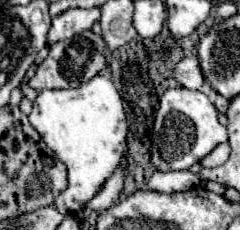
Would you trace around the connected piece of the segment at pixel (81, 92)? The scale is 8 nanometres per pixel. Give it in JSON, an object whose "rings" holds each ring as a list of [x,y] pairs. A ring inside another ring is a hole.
{"rings":[[[105,74],[69,90],[41,90],[29,114],[31,126],[41,134],[45,144],[67,166],[67,188],[55,198],[55,208],[63,214],[75,214],[95,194],[103,182],[119,168],[121,158],[127,154],[128,123],[123,102]]]}

